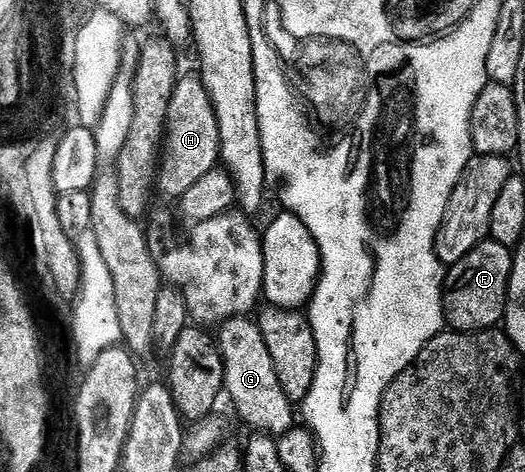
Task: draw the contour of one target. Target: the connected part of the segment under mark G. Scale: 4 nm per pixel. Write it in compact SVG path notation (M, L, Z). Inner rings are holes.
M234 317L219 326L216 341L223 361L223 386L225 394L231 397L234 407L241 419L250 425L249 428L259 432L269 433L271 436L279 437L292 429L296 423L296 413L293 404L282 392L279 380L276 379L275 368L272 367L271 356L268 355L267 344L255 320L245 317Z

